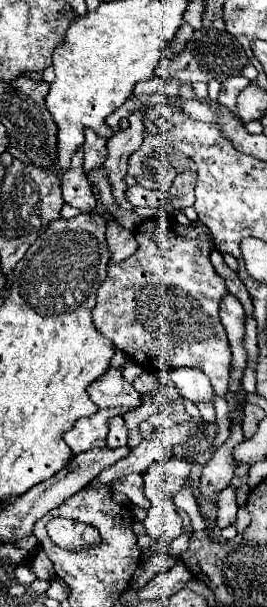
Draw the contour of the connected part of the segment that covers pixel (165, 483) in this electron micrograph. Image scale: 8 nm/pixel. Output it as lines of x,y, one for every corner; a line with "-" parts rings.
166,459
160,463
154,463
146,475
144,475
144,483
146,483
146,497
152,501
152,507
148,509
148,515
144,519
144,527
146,527
146,535
152,537
152,545
168,545
172,543
172,539
176,539
182,533
182,519
176,513
176,507
172,503
172,493
176,493
178,489
182,489
184,485
190,483
190,475
192,475
192,463
188,459

